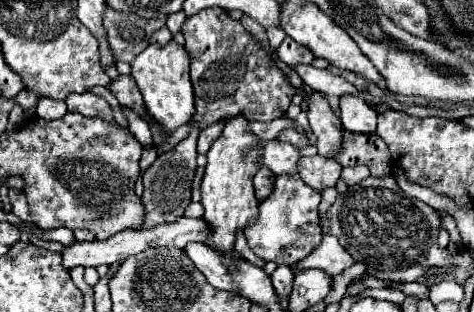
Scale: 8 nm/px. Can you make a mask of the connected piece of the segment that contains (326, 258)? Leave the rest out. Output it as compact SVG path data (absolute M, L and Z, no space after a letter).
M323 234L321 244L307 258L297 262L297 268L319 268L331 276L337 276L353 264L355 258L339 244L339 240L331 234Z

